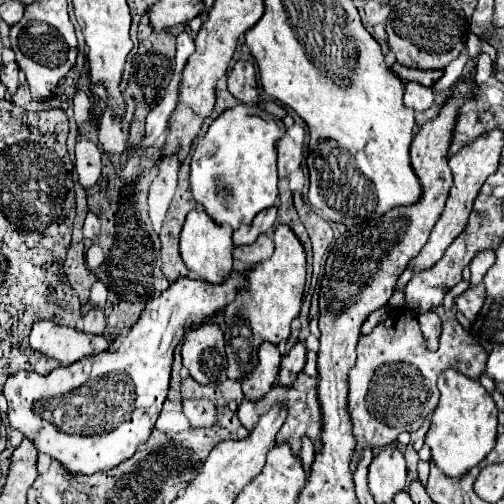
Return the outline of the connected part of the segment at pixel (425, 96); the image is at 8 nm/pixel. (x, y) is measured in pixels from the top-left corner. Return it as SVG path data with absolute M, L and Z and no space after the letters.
M405 82L405 104L415 112L423 112L427 106L433 104L433 100L435 94L431 88L417 82Z

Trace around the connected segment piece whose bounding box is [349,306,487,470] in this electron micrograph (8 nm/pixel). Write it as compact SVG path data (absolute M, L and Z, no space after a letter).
M395 308L373 328L371 334L361 336L357 344L357 364L349 372L349 412L357 448L351 470L365 446L383 448L393 444L397 436L407 430L419 430L429 412L437 408L439 390L437 376L447 368L455 368L469 378L479 378L485 372L487 352L465 328L455 320L443 324L439 348L427 350L427 342L417 324L417 314L411 308Z

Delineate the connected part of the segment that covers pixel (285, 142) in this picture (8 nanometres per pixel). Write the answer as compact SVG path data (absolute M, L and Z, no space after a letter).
M293 124L285 130L285 134L277 142L277 170L279 176L289 176L291 172L299 170L303 158L303 140L305 130L299 124Z

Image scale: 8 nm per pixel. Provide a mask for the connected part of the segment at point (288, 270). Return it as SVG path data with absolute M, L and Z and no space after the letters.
M279 226L273 234L275 252L269 260L255 266L249 276L249 290L241 290L231 306L225 308L225 352L229 360L227 376L245 380L257 364L257 348L263 342L281 344L291 336L291 320L299 314L305 288L305 252L297 236Z

